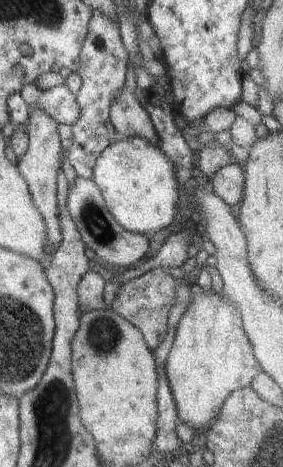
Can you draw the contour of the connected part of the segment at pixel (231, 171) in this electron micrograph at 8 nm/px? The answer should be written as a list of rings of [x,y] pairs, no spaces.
[[[235,160],[220,167],[211,177],[214,194],[227,205],[235,206],[245,194],[245,170],[242,164]]]

